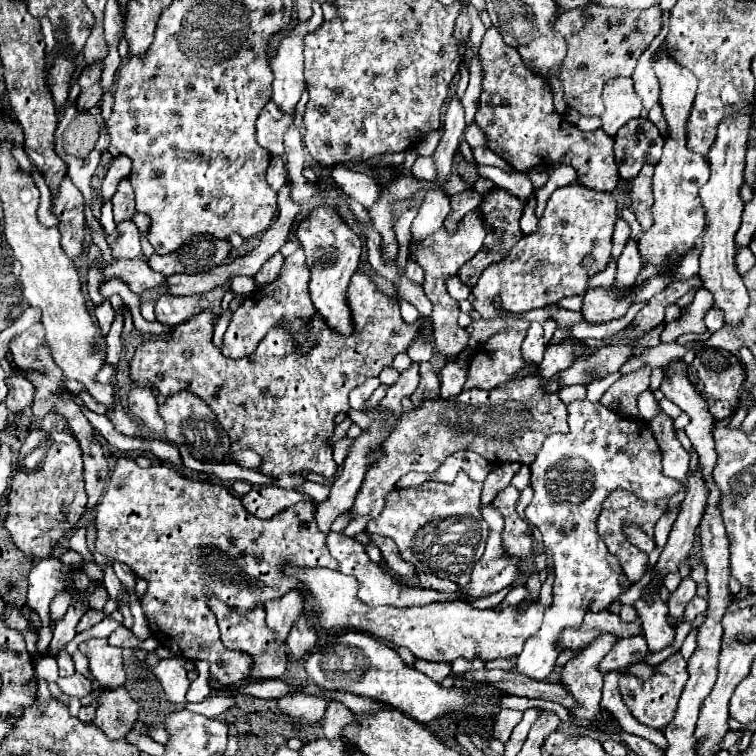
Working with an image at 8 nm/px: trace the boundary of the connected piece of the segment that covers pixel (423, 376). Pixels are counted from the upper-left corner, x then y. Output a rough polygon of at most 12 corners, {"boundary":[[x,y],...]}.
{"boundary":[[420,363],[420,385],[410,399],[420,405],[440,397],[440,379],[430,363]]}

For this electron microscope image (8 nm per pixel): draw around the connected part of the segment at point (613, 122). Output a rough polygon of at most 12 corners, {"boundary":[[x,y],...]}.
{"boundary":[[632,77],[604,85],[600,115],[610,137],[630,119],[640,117],[642,99]]}

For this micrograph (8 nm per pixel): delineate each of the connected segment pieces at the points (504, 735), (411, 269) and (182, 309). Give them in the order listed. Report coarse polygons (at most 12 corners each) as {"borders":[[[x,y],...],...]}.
{"borders":[[[502,709],[496,717],[494,737],[506,741],[520,723],[520,711]],[[412,259],[406,265],[406,277],[422,285],[424,271]],[[198,295],[156,301],[156,321],[178,325],[194,317]]]}

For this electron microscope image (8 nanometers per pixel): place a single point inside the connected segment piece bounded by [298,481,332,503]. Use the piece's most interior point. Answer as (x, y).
(318, 492)

